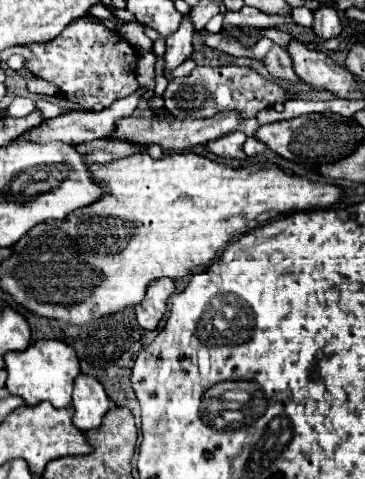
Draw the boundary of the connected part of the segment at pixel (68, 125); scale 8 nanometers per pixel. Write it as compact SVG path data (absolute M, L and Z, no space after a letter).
M139 89L137 93L125 97L125 99L119 99L115 101L111 107L95 113L95 111L69 111L69 113L61 113L53 119L45 119L41 121L37 127L29 129L27 133L19 135L17 141L37 141L37 143L47 143L47 141L65 141L65 143L71 143L71 145L79 145L79 143L85 143L85 141L95 141L95 139L105 139L113 133L115 129L115 121L121 119L121 117L129 117L133 113L133 109L139 105L139 99L141 99L143 91Z

